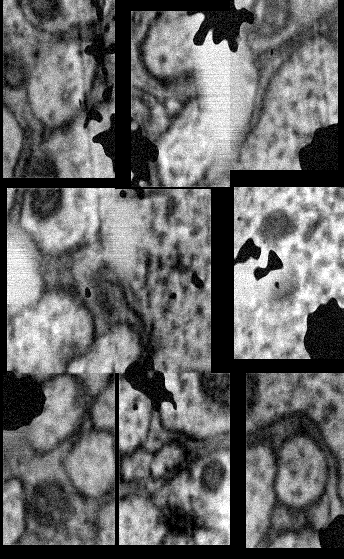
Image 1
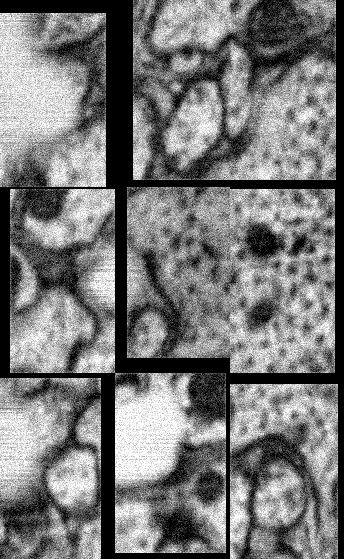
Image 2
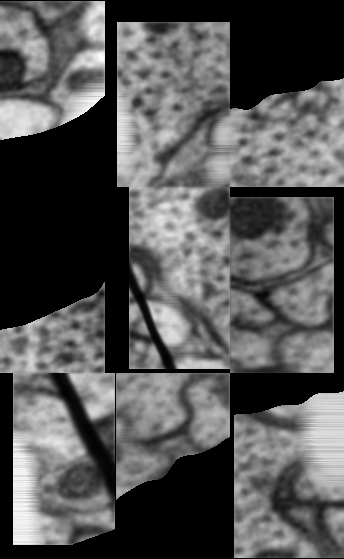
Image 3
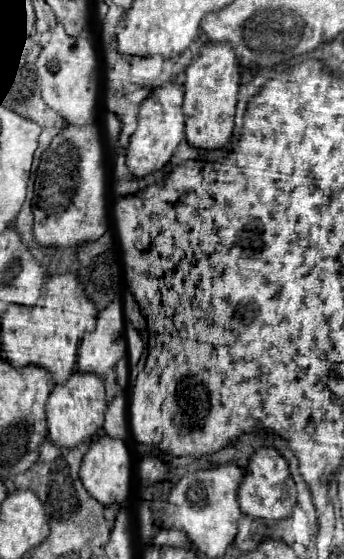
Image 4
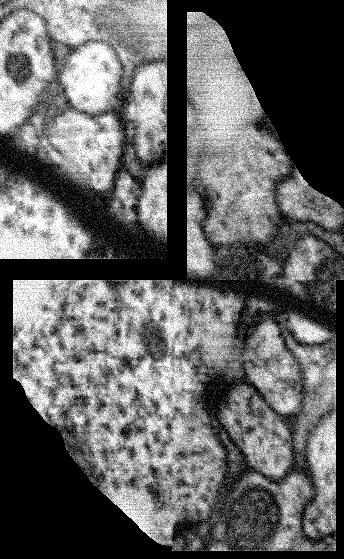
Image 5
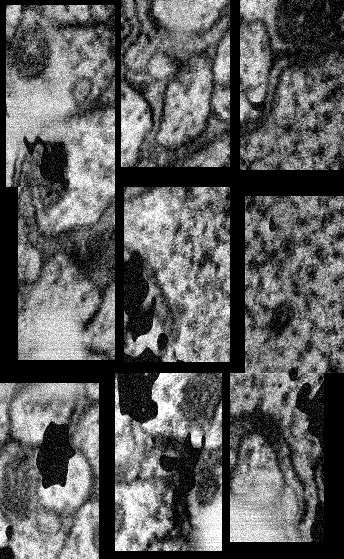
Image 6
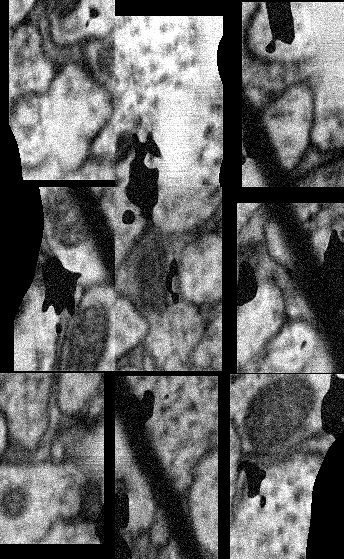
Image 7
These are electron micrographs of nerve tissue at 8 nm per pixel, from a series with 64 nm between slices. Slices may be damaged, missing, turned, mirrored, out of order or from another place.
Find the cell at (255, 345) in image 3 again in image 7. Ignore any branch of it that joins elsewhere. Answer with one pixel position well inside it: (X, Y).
(260, 313)

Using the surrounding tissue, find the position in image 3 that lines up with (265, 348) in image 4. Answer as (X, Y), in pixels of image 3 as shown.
(304, 174)

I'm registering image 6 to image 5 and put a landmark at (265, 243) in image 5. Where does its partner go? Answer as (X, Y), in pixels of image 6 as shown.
(72, 259)

